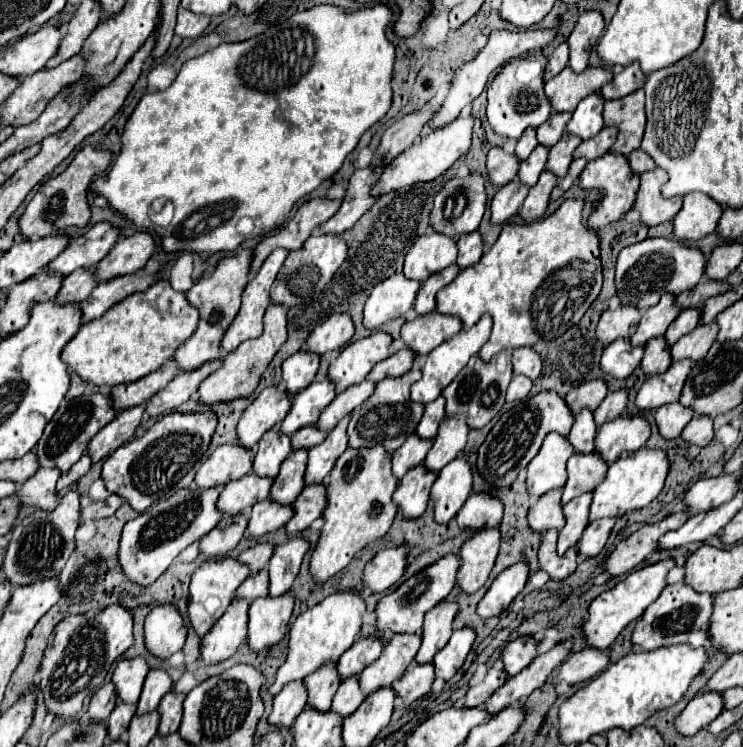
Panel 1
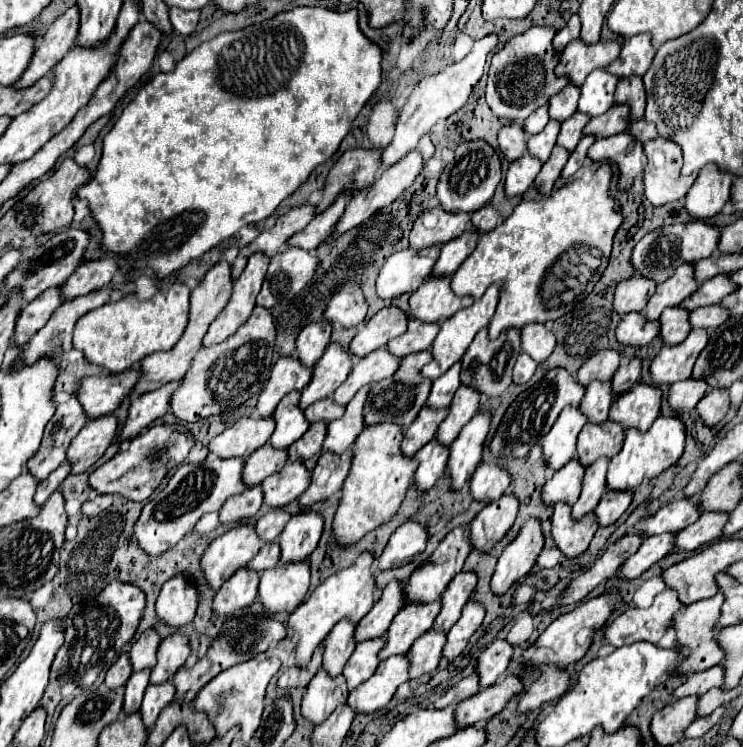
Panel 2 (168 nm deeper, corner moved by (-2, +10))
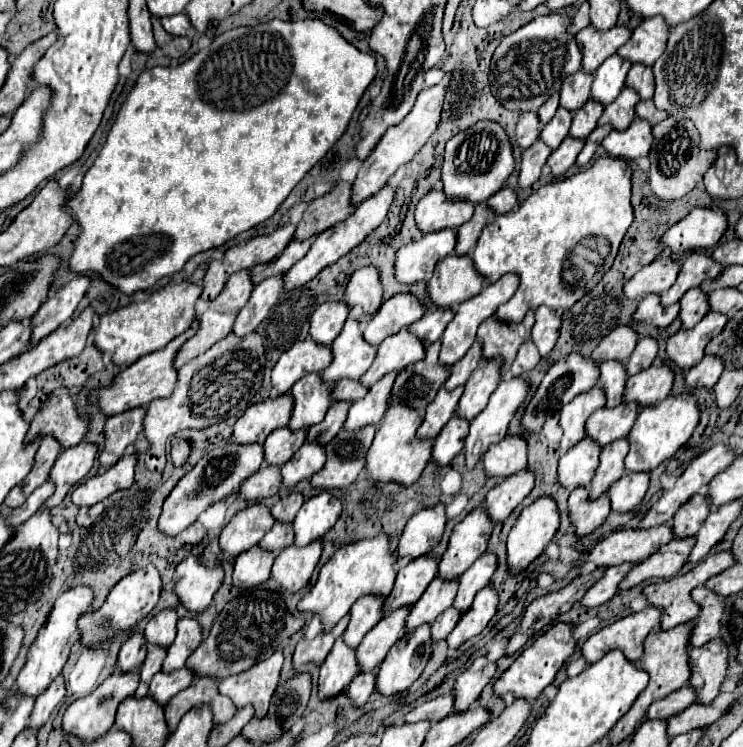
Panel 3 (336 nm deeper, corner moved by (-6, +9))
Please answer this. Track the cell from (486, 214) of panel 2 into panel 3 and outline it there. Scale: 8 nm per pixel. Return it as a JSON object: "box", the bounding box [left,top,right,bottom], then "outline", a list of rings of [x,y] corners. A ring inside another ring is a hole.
{"box":[486,188,516,216],"outline":[[[502,188],[492,198],[488,198],[486,204],[490,210],[494,210],[496,216],[502,216],[502,214],[508,214],[512,210],[512,206],[516,204],[516,194],[510,188]]]}

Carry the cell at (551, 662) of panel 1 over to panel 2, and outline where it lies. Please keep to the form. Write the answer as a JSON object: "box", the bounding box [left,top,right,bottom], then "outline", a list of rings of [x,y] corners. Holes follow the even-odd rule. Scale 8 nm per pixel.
{"box":[456,675,522,729],"outline":[[[510,675],[502,683],[490,685],[488,689],[482,689],[480,693],[468,697],[466,701],[460,701],[456,705],[456,729],[466,729],[472,725],[486,723],[496,713],[504,709],[504,705],[510,701],[510,697],[522,693],[522,683],[518,677]]]}

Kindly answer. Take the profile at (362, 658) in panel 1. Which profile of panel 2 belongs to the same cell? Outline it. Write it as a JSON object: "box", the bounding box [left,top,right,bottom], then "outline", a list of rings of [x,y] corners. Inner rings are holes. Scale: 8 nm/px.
{"box":[356,581,406,641],"outline":[[[390,581],[384,587],[374,609],[364,619],[360,619],[360,623],[356,627],[356,641],[364,641],[364,639],[384,635],[388,631],[388,625],[392,623],[394,615],[402,607],[406,607],[406,595],[404,595],[402,583]]]}

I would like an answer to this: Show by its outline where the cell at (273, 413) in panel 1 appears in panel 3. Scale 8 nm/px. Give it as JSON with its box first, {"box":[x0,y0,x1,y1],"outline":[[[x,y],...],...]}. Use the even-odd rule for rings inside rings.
{"box":[272,340,332,396],"outline":[[[312,340],[296,342],[290,350],[286,350],[272,370],[272,392],[276,396],[286,394],[302,376],[314,372],[322,374],[332,360],[330,346],[316,346]]]}

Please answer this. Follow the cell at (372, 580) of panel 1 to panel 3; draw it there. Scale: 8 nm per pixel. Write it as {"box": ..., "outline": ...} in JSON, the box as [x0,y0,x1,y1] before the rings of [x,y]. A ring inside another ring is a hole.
{"box":[398,504,446,558],"outline":[[[436,504],[434,508],[424,508],[420,512],[416,512],[398,542],[398,556],[412,556],[412,558],[420,558],[424,554],[428,554],[442,538],[444,534],[444,526],[446,526],[446,514],[444,514],[444,506]]]}

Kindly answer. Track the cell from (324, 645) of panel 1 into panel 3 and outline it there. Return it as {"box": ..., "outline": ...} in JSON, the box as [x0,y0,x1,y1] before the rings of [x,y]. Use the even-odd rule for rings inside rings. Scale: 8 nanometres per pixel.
{"box":[298,536,396,630],"outline":[[[376,536],[366,538],[348,546],[342,546],[320,570],[316,584],[304,594],[304,598],[298,602],[298,610],[306,614],[316,614],[322,620],[322,630],[332,630],[340,618],[344,618],[350,610],[350,606],[366,594],[386,598],[394,586],[396,570],[394,570],[396,556],[388,552],[388,538]]]}

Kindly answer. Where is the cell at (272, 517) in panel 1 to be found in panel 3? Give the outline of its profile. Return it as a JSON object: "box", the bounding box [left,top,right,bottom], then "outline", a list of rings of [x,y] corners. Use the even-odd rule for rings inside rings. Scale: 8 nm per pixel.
{"box":[282,442,324,488],"outline":[[[318,442],[304,444],[282,468],[282,484],[286,488],[294,488],[300,480],[312,478],[324,466],[324,448]]]}

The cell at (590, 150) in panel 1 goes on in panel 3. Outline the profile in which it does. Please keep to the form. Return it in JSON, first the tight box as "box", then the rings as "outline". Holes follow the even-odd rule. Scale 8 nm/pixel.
{"box":[598,88,640,130],"outline":[[[624,88],[620,92],[620,96],[616,98],[616,102],[612,102],[612,106],[604,108],[604,114],[600,116],[598,126],[612,124],[614,130],[626,130],[636,116],[634,108],[636,108],[638,100],[640,100],[640,96],[632,88]]]}

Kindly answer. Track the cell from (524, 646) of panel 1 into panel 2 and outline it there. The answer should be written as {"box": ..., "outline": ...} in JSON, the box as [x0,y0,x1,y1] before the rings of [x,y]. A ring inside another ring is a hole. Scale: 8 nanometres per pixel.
{"box":[476,639,514,689],"outline":[[[496,639],[486,649],[482,649],[478,653],[476,673],[478,673],[480,689],[486,689],[506,677],[506,669],[508,669],[508,661],[512,657],[512,651],[514,651],[514,647],[508,641]]]}

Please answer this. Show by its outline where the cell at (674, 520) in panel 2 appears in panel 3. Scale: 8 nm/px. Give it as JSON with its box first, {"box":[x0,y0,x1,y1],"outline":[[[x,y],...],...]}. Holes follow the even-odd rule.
{"box":[588,524,674,566],"outline":[[[670,524],[620,530],[600,540],[590,552],[588,560],[594,562],[596,566],[614,566],[622,562],[640,564],[670,540],[674,540],[674,532]]]}

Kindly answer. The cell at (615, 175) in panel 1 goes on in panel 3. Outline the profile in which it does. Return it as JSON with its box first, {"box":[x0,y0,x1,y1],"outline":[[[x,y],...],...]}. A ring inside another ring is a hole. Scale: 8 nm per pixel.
{"box":[602,118,652,160],"outline":[[[636,118],[628,130],[624,132],[612,130],[602,140],[602,146],[610,156],[624,160],[636,160],[648,156],[652,146],[652,128],[648,126],[648,122],[640,122],[640,118]]]}

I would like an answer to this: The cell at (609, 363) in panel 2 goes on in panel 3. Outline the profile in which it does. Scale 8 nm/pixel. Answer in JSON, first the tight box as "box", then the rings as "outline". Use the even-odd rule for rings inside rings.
{"box":[590,326,638,366],"outline":[[[620,326],[620,330],[612,330],[612,334],[602,338],[602,342],[596,346],[590,358],[598,366],[608,360],[626,362],[636,344],[638,344],[636,332],[630,326]]]}

